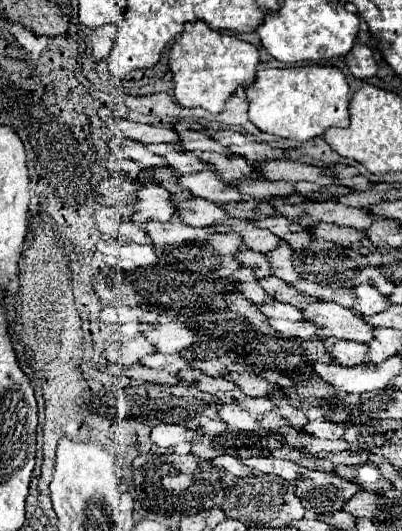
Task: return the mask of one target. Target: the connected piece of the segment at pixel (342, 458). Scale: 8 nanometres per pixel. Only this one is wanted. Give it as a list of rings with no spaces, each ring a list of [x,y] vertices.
[[[346,450],[346,452],[326,452],[326,460],[334,462],[334,464],[348,464],[348,466],[358,466],[358,464],[364,464],[368,460],[368,454],[366,456],[358,456],[354,450]]]

